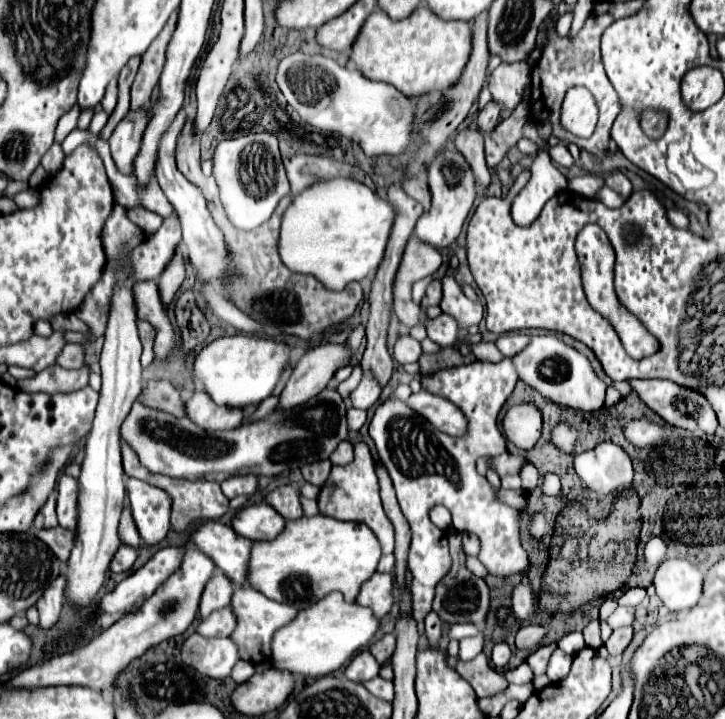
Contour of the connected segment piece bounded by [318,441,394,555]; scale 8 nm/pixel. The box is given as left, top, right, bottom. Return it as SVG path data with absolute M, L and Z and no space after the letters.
M364 441L354 443L354 459L348 465L332 467L328 481L322 485L322 491L318 497L318 507L320 507L320 513L326 517L334 517L340 521L366 523L374 531L374 535L380 539L382 553L388 555L394 551L394 529L382 509L380 485L378 485L378 477L376 477L372 451Z

